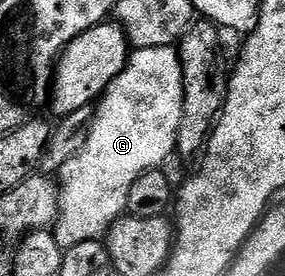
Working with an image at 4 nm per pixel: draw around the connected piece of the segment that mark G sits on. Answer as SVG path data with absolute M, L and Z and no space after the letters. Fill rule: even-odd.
M137 48L129 55L128 65L118 74L94 108L90 138L74 158L70 158L58 173L60 212L56 216L54 235L63 249L87 240L100 240L112 223L125 215L130 186L142 174L164 166L168 155L176 152L176 135L182 122L184 83L180 53L171 48Z

